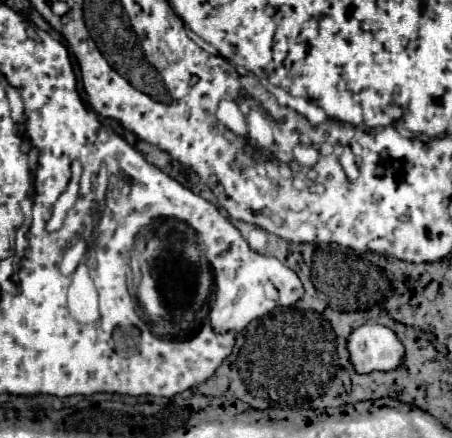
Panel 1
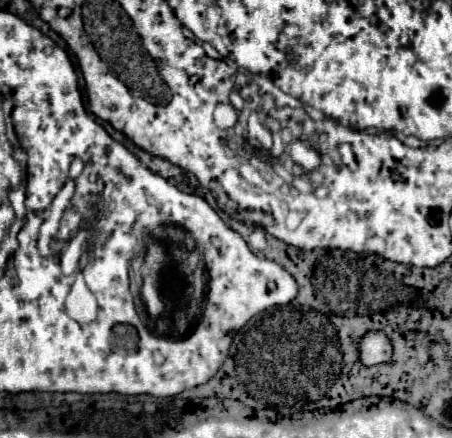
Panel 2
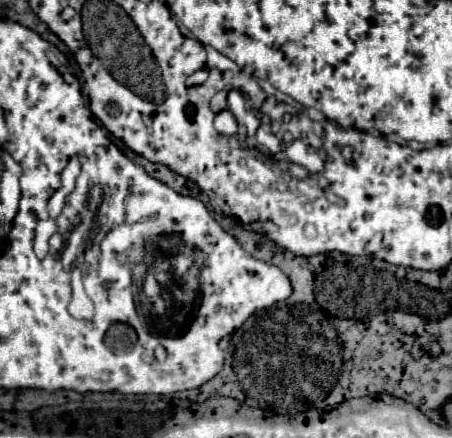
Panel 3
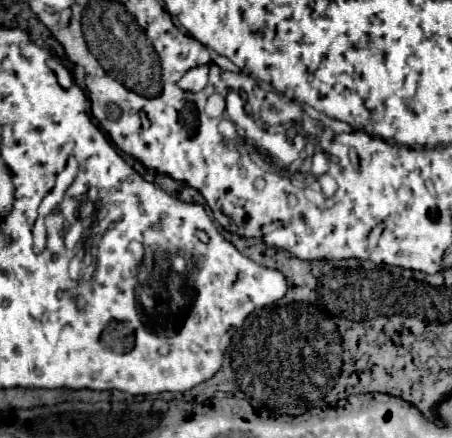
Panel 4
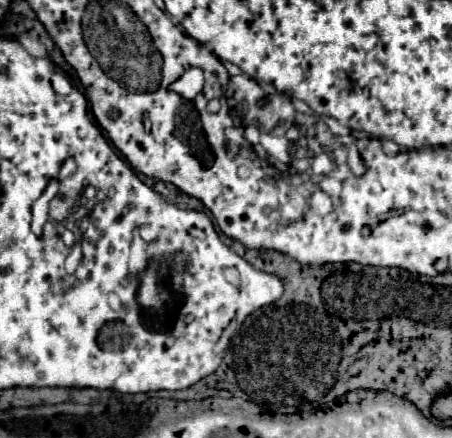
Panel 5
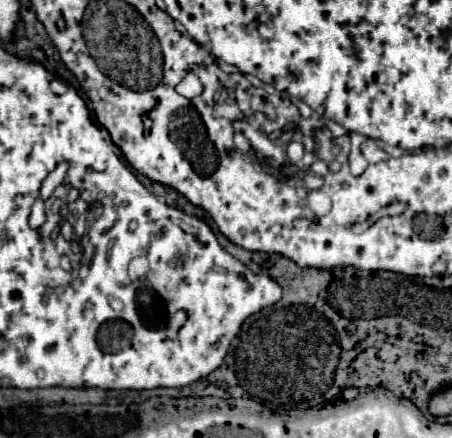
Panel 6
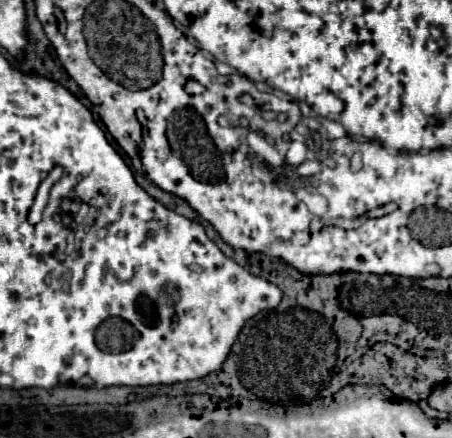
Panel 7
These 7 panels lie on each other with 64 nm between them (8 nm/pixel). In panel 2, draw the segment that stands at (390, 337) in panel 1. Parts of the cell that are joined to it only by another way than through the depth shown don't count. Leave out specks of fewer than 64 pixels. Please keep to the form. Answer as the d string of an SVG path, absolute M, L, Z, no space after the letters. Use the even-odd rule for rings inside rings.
M368 330L358 342L358 354L360 354L360 362L370 368L376 364L390 362L394 348L390 338L382 330Z

